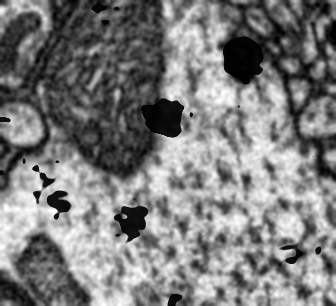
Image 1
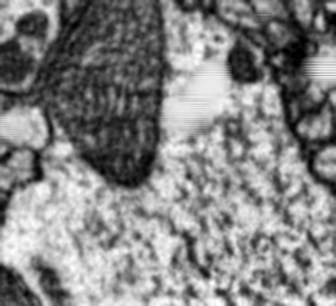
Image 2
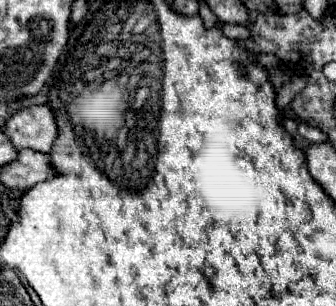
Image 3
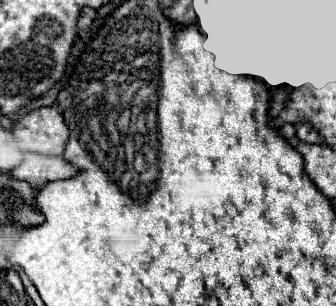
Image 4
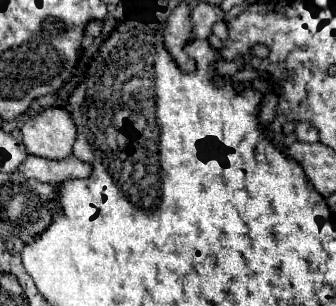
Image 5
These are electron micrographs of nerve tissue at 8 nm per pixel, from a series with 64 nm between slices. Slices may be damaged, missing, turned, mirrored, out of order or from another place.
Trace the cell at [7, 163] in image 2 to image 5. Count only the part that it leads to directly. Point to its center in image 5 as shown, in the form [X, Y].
[59, 172]

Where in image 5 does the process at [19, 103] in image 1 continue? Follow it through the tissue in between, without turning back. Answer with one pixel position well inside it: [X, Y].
[51, 135]

